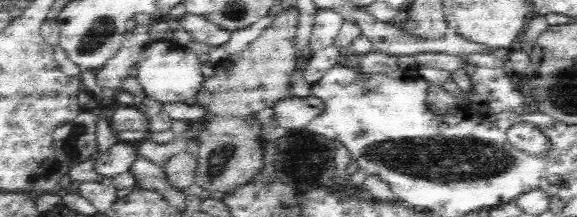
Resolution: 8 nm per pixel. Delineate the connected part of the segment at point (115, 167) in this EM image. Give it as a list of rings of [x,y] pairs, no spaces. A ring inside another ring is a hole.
[[[117,143],[110,150],[102,151],[94,162],[96,173],[110,178],[128,172],[136,162],[136,146],[128,143]]]

